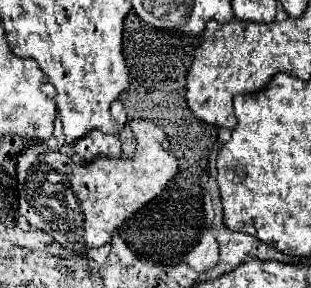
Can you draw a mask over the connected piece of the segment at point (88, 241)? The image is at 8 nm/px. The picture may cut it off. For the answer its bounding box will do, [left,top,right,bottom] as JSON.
[18,121,178,253]

